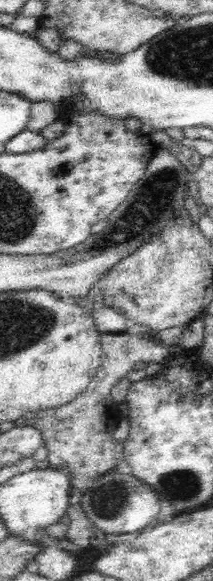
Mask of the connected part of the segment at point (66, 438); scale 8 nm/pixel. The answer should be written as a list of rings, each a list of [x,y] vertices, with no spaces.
[[[100,334],[102,347],[101,364],[84,392],[58,408],[38,410],[25,426],[38,429],[42,433],[43,444],[48,449],[48,468],[67,470],[70,475],[71,489],[69,503],[65,514],[69,516],[69,527],[66,538],[78,546],[81,551],[92,547],[95,540],[95,528],[80,506],[81,496],[87,491],[88,480],[95,481],[99,476],[112,469],[125,465],[124,441],[114,439],[114,432],[122,415],[119,404],[112,399],[110,390],[138,362],[164,363],[169,357],[168,347],[157,336],[134,336],[132,334]]]

